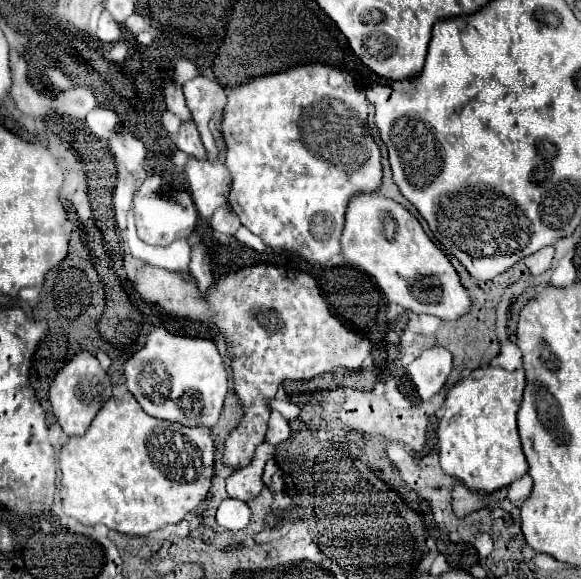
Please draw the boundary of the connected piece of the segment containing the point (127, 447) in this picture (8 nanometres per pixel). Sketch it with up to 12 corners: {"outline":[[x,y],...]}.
{"outline":[[111,398],[59,454],[63,512],[145,536],[211,488],[207,426]]}

